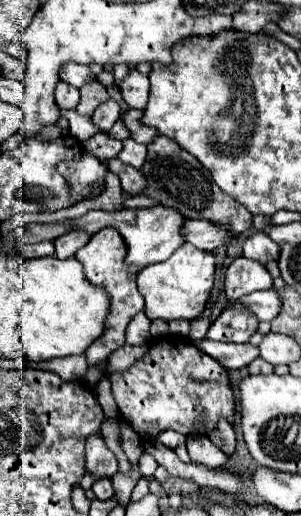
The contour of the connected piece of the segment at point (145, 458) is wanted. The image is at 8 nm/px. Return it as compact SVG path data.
M143 453L139 458L139 470L144 476L154 475L155 470L159 466L157 461L149 454Z

